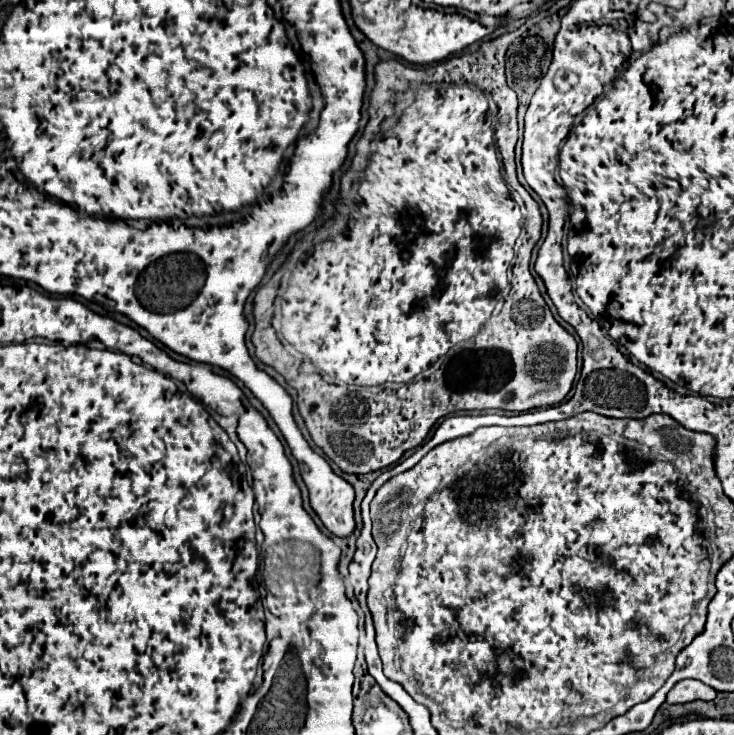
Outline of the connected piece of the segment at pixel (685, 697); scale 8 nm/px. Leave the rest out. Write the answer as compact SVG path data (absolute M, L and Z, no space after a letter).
M680 680L668 692L666 702L684 704L684 702L692 702L692 700L714 700L714 696L716 696L716 690L708 688L700 680Z

